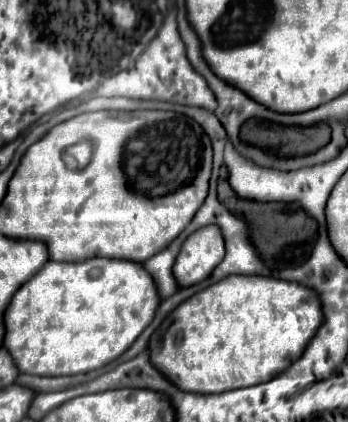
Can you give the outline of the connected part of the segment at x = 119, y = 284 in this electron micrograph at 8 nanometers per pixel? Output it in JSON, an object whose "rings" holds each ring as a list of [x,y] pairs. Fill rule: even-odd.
{"rings":[[[93,257],[81,263],[47,261],[47,265],[37,275],[33,275],[21,289],[17,289],[9,309],[5,309],[3,347],[9,351],[15,367],[21,373],[41,377],[87,373],[125,353],[147,327],[147,323],[153,321],[153,313],[159,303],[161,299],[157,295],[155,283],[139,263],[101,257]]]}

